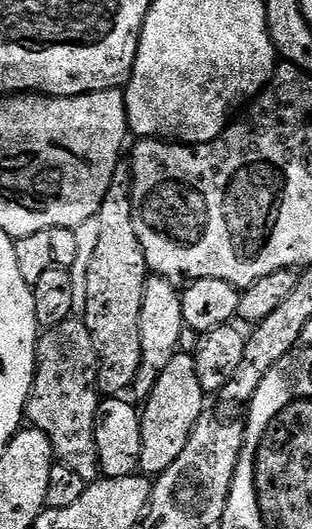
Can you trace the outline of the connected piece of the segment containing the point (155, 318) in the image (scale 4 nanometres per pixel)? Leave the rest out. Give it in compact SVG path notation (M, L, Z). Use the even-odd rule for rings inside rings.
M149 276L142 295L142 315L140 316L140 334L142 335L142 363L138 367L136 382L132 384L130 393L137 402L148 400L150 391L154 391L154 383L158 383L158 375L166 371L166 363L181 348L180 336L186 333L182 319L181 290L165 277Z

